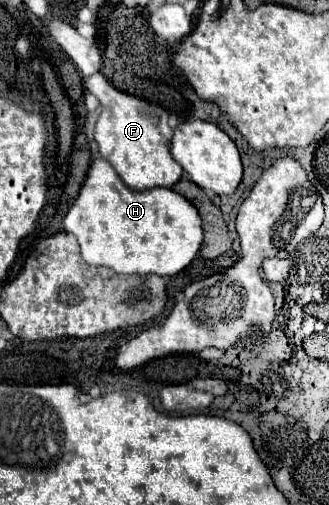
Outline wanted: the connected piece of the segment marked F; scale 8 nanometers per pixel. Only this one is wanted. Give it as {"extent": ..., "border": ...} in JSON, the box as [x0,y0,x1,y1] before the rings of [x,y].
{"extent":[86,73,182,191],"border":[[[102,73],[92,75],[86,81],[86,89],[94,93],[102,105],[102,113],[94,127],[94,139],[98,143],[100,155],[110,161],[122,181],[134,191],[172,187],[180,179],[182,167],[170,155],[172,129],[168,125],[168,111],[162,105],[142,101],[140,97],[114,89]]]}

